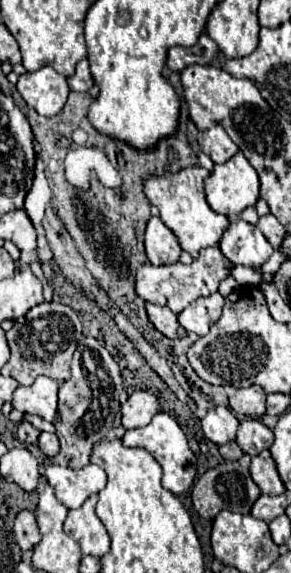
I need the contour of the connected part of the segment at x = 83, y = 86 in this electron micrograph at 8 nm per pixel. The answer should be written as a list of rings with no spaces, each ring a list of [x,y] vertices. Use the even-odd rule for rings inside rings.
[[[86,58],[76,64],[76,74],[74,78],[68,78],[68,84],[70,84],[70,90],[74,92],[88,92],[94,86],[94,78],[90,74],[90,66]]]

